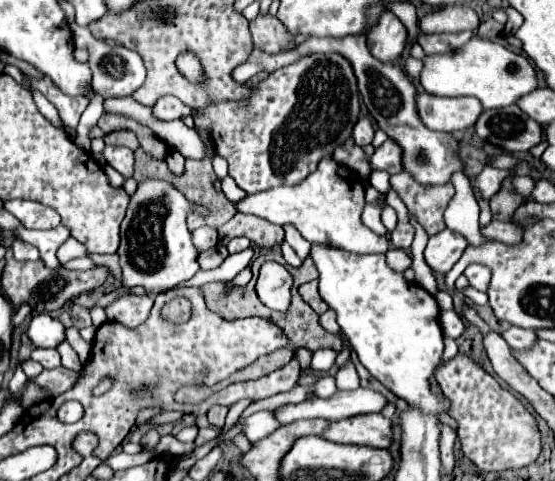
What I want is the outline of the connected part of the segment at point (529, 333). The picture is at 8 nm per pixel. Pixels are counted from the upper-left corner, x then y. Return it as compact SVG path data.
M509 327L507 331L501 333L501 337L509 343L511 349L525 349L525 347L531 347L537 341L535 331L523 329L523 327Z

